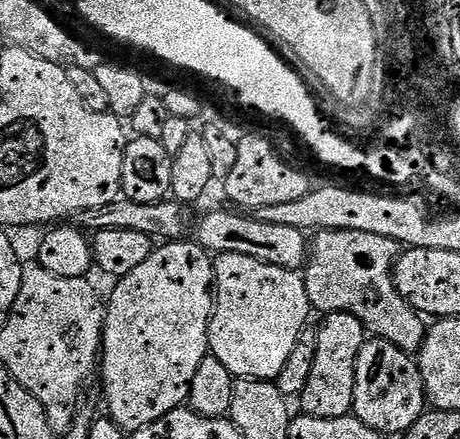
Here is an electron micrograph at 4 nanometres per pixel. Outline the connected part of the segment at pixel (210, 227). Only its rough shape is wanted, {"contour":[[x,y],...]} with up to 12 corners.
{"contour":[[217,209],[195,240],[213,255],[251,255],[304,270],[306,230]]}

